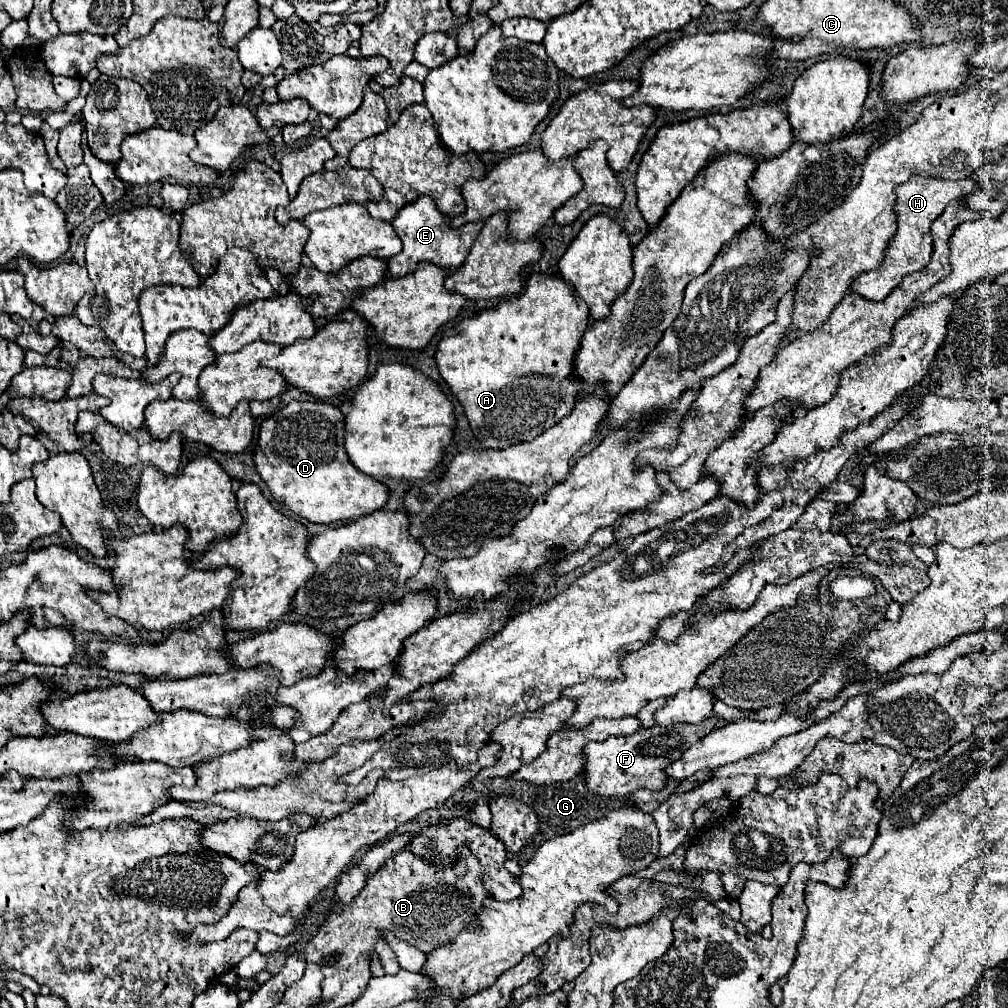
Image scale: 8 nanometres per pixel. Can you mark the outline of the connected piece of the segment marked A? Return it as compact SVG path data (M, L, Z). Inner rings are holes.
M531 274L527 278L527 286L525 286L525 292L520 296L511 297L509 299L501 301L495 308L489 308L489 310L483 310L479 316L475 318L465 318L463 322L455 324L453 328L449 328L441 342L437 344L437 352L435 352L435 362L437 362L437 370L441 374L441 378L447 382L451 394L457 398L457 402L463 406L465 410L465 416L469 420L469 426L475 434L475 438L481 442L483 448L491 448L491 450L505 450L507 446L511 444L517 444L517 442L527 442L527 440L533 440L537 434L545 432L547 428L555 426L561 418L569 416L573 406L577 404L577 390L579 390L579 380L573 376L573 358L575 358L575 352L579 348L579 340L585 332L589 324L589 308L587 304L577 296L577 292L571 288L571 284L567 284L563 278L559 276L547 276L547 274Z

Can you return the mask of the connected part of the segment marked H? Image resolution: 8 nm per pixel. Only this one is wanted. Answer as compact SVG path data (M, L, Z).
M911 176L905 184L897 188L897 232L891 238L885 258L877 270L861 272L853 278L849 292L867 298L871 302L881 302L889 296L889 292L901 284L901 280L913 272L919 272L925 268L931 260L933 252L933 238L931 238L931 224L943 214L949 202L963 198L969 194L969 178L959 180L959 182L945 182L945 180L935 180L935 178L921 178L921 176Z

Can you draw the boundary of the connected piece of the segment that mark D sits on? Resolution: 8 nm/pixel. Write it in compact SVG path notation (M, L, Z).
M289 402L275 416L263 420L259 430L259 442L253 450L253 462L259 476L271 490L275 502L285 504L297 516L315 524L333 524L339 520L357 520L365 514L381 510L389 498L387 486L371 476L361 476L351 468L347 454L343 452L343 414L337 406L325 402Z

